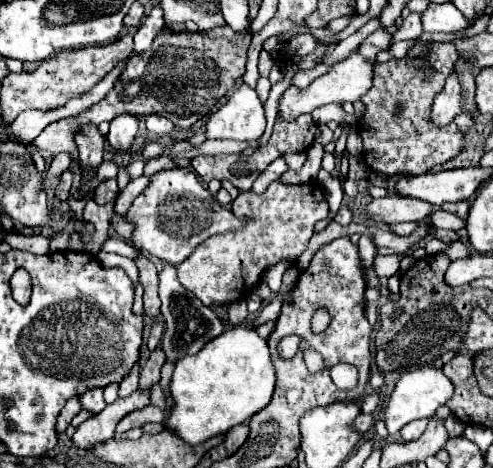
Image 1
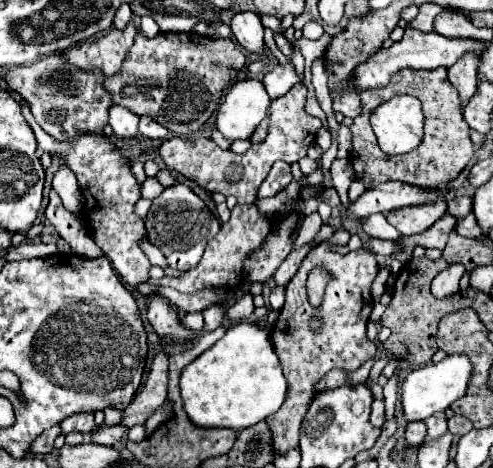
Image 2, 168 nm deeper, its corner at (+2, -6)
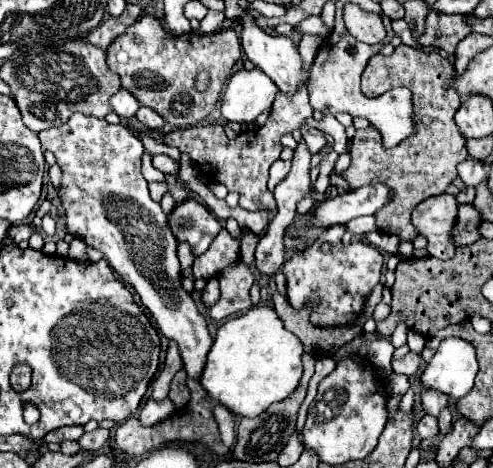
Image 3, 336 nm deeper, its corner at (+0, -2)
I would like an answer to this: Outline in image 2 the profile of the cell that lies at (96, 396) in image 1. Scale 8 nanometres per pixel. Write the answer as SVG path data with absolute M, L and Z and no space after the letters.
M79 412L79 414L73 414L73 416L65 418L65 422L61 422L63 434L69 434L73 430L79 430L79 432L87 434L87 432L91 432L93 426L95 426L93 412Z

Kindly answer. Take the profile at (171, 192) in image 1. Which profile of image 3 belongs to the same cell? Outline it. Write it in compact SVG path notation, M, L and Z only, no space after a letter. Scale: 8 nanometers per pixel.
M195 198L177 204L177 208L169 214L169 226L179 242L191 244L195 256L203 254L223 228L221 222L211 214L211 210Z

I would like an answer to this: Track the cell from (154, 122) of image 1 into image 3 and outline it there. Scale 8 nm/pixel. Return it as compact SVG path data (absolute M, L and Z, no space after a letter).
M141 106L137 110L137 118L139 118L139 122L143 122L147 128L153 128L153 130L161 130L165 126L165 120L147 106Z

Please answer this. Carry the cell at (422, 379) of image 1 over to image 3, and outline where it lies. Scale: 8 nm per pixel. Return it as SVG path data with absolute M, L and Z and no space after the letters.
M455 336L443 338L421 376L421 388L431 388L459 400L473 388L475 374L477 358L473 344Z

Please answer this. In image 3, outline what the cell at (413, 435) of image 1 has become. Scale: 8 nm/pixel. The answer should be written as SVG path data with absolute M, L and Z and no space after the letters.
M423 416L417 424L417 434L421 438L435 438L439 434L439 426L437 426L437 418L435 416Z

